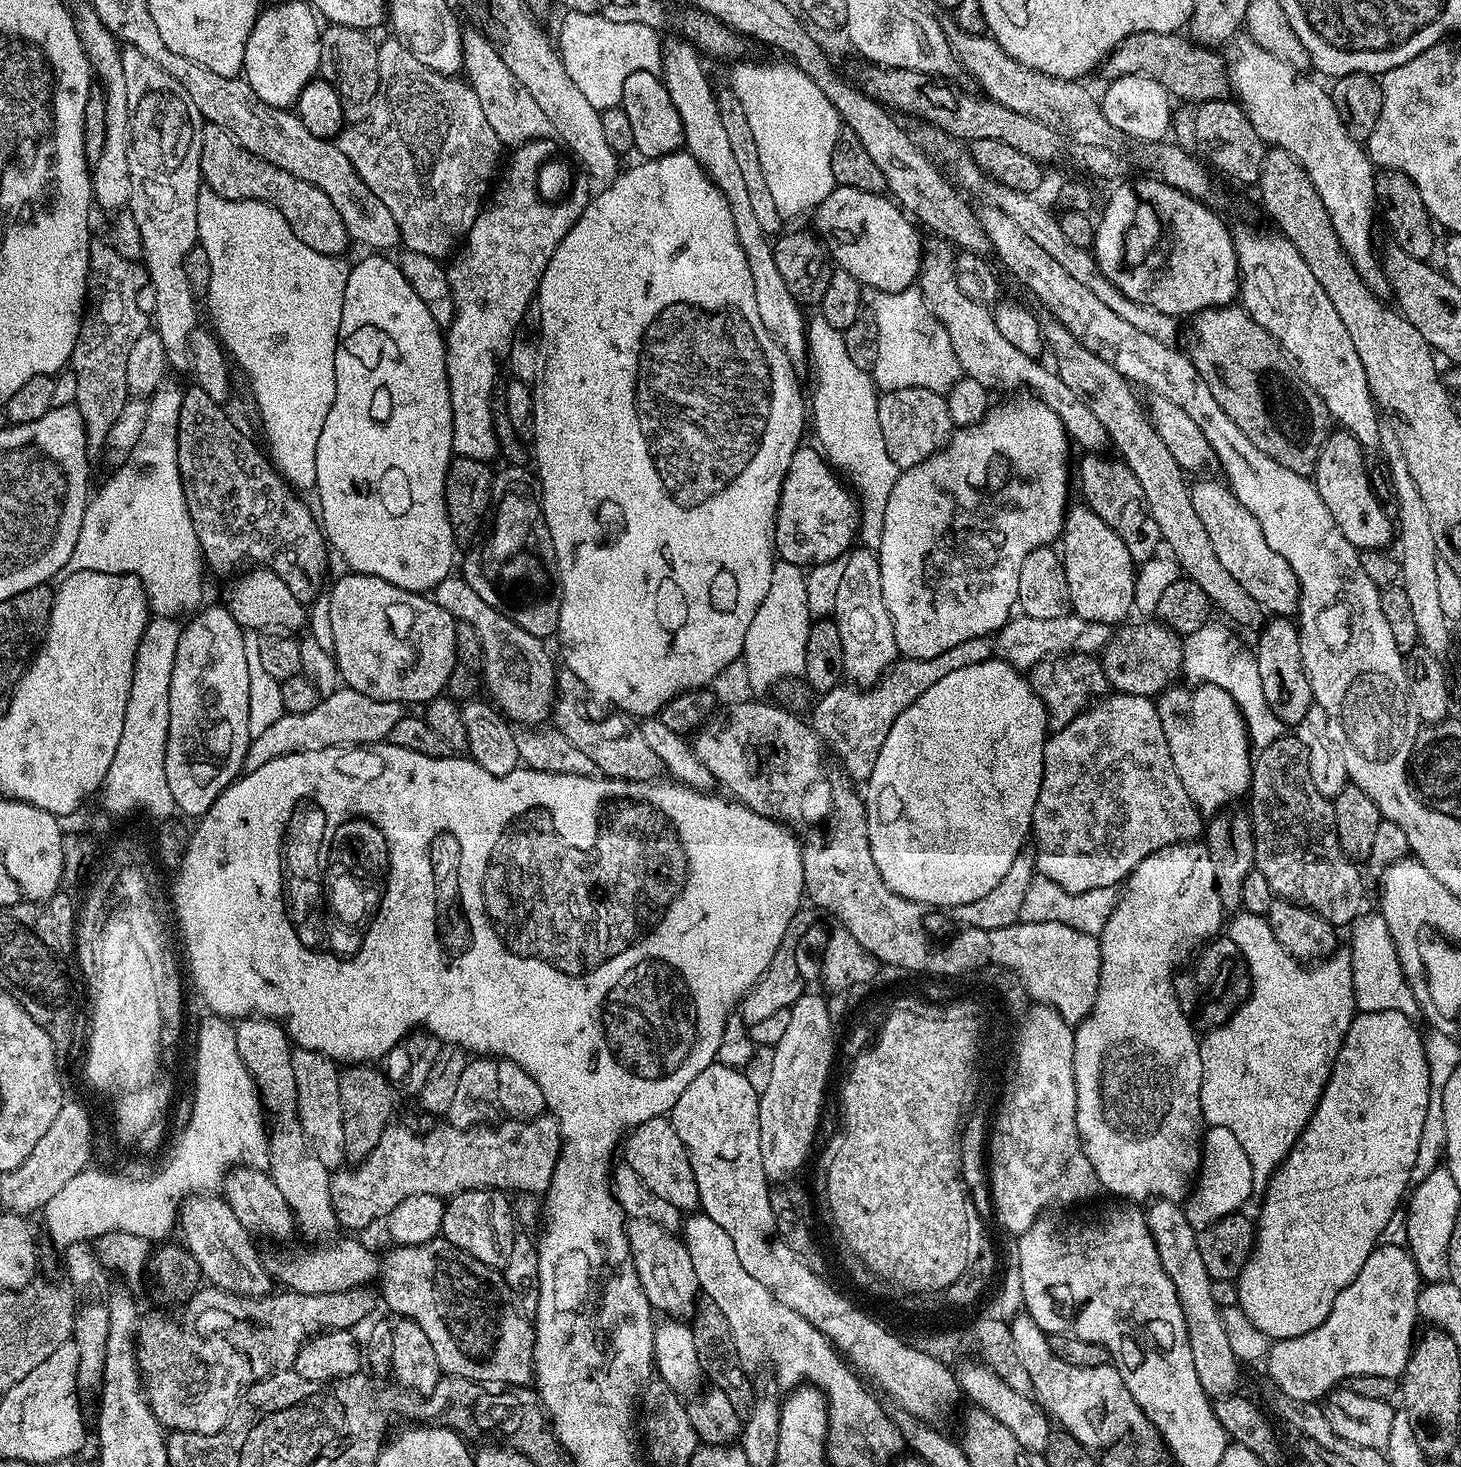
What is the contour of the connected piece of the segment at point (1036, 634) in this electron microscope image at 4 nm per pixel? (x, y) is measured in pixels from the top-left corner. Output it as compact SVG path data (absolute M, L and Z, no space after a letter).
M1021 613L1011 617L995 635L994 652L999 659L1024 672L1049 658L1067 657L1075 652L1099 654L1108 645L1112 634L1109 625L1090 622L1075 614L1062 618L1030 618Z

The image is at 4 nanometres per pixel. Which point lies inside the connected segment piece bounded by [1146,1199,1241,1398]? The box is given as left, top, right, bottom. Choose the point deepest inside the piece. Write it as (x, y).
(1174, 1236)

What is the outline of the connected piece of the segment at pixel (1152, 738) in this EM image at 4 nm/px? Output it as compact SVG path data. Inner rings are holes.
M1113 691L1111 694L1105 695L1103 698L1097 699L1095 702L1089 703L1087 708L1078 713L1069 725L1063 726L1062 730L1051 733L1048 741L1044 744L1044 773L1042 774L1042 786L1038 790L1038 802L1034 806L1034 814L1032 815L1032 830L1030 833L1031 839L1036 840L1036 848L1034 847L1034 855L1036 857L1036 872L1041 876L1050 878L1054 882L1058 882L1058 886L1062 886L1062 890L1073 892L1076 896L1082 894L1086 890L1102 890L1103 888L1116 888L1120 883L1127 881L1128 877L1132 875L1132 871L1138 866L1138 862L1142 862L1150 854L1154 854L1158 850L1162 850L1171 844L1187 844L1195 841L1196 836L1205 831L1206 824L1202 819L1202 813L1199 808L1194 806L1194 802L1186 794L1186 786L1182 786L1182 778L1178 778L1178 770L1174 770L1174 758L1170 758L1170 746L1166 742L1166 734L1162 730L1162 722L1158 718L1158 710L1156 709L1156 700L1150 696L1135 696L1134 694L1126 694L1125 692Z

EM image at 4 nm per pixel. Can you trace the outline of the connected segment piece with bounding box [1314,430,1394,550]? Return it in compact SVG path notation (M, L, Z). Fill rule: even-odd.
M1336 430L1324 443L1324 449L1320 451L1320 457L1316 463L1314 483L1322 502L1326 502L1326 510L1334 518L1338 530L1346 534L1346 542L1350 542L1357 548L1389 547L1388 543L1394 540L1394 524L1384 513L1376 492L1372 489L1372 480L1368 477L1368 468L1364 465L1365 449L1349 432ZM1389 520L1389 521L1388 521Z

